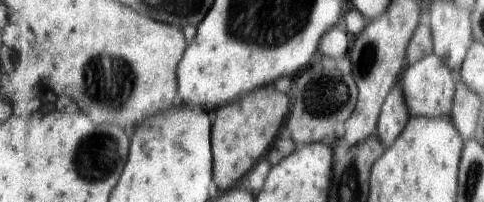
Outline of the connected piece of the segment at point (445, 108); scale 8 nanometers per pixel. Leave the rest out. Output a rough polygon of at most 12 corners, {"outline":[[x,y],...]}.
{"outline":[[436,53],[406,68],[412,117],[452,117],[457,80]]}

